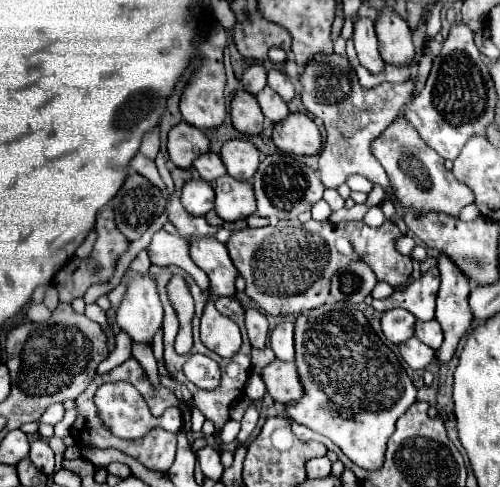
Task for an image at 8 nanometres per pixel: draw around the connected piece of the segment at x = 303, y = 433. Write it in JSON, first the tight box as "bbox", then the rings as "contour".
{"bbox":[291,423,337,453],"contour":[[[293,423],[293,425],[291,425],[291,429],[293,429],[293,433],[295,433],[301,441],[321,441],[321,443],[325,443],[331,451],[335,451],[335,453],[337,453],[335,443],[333,443],[333,441],[329,441],[327,437],[323,437],[323,435],[319,435],[319,433],[313,433],[311,429],[307,429],[307,427],[303,427],[303,425],[297,425],[297,423]]]}

